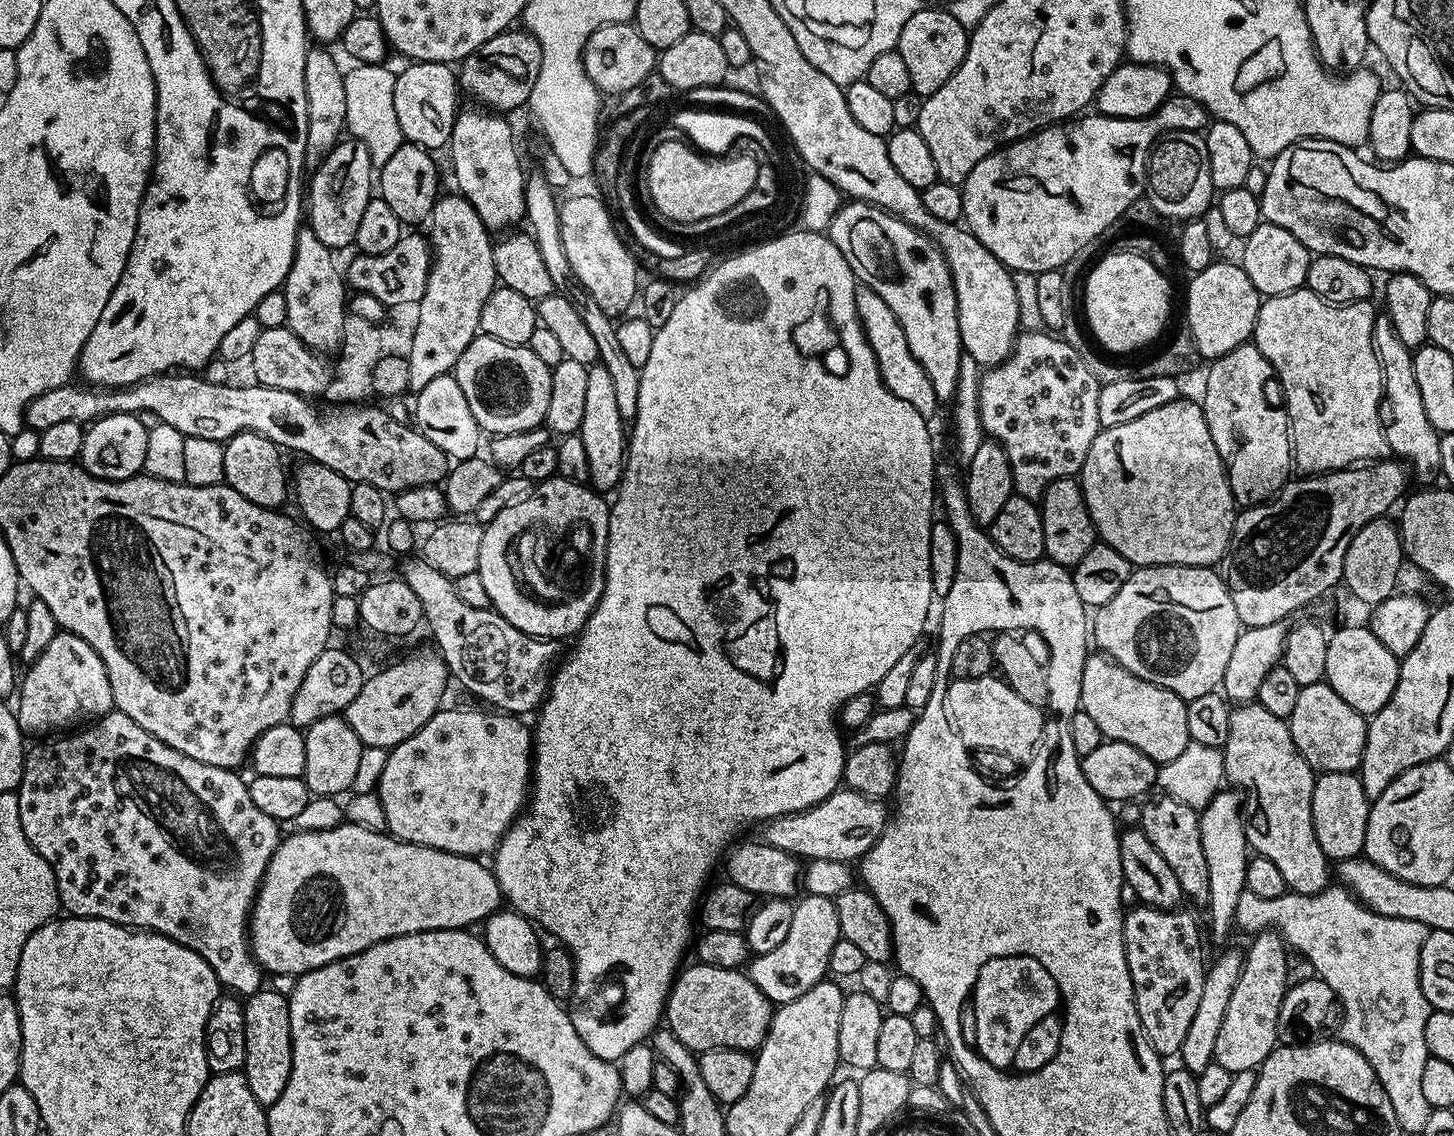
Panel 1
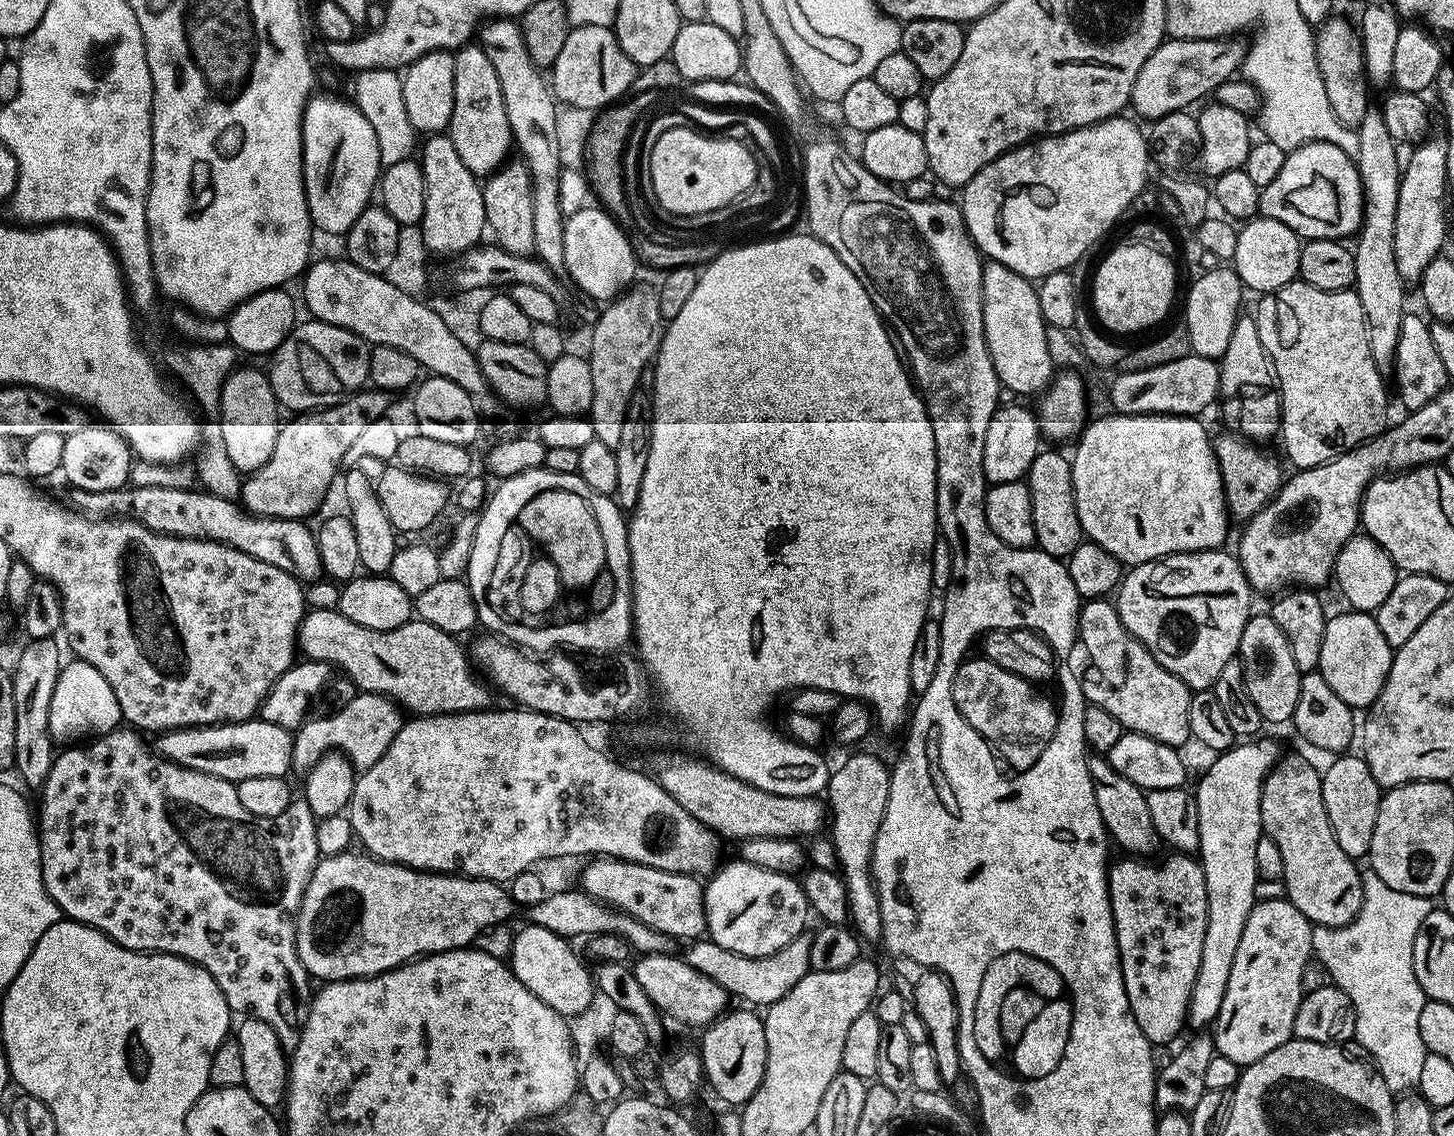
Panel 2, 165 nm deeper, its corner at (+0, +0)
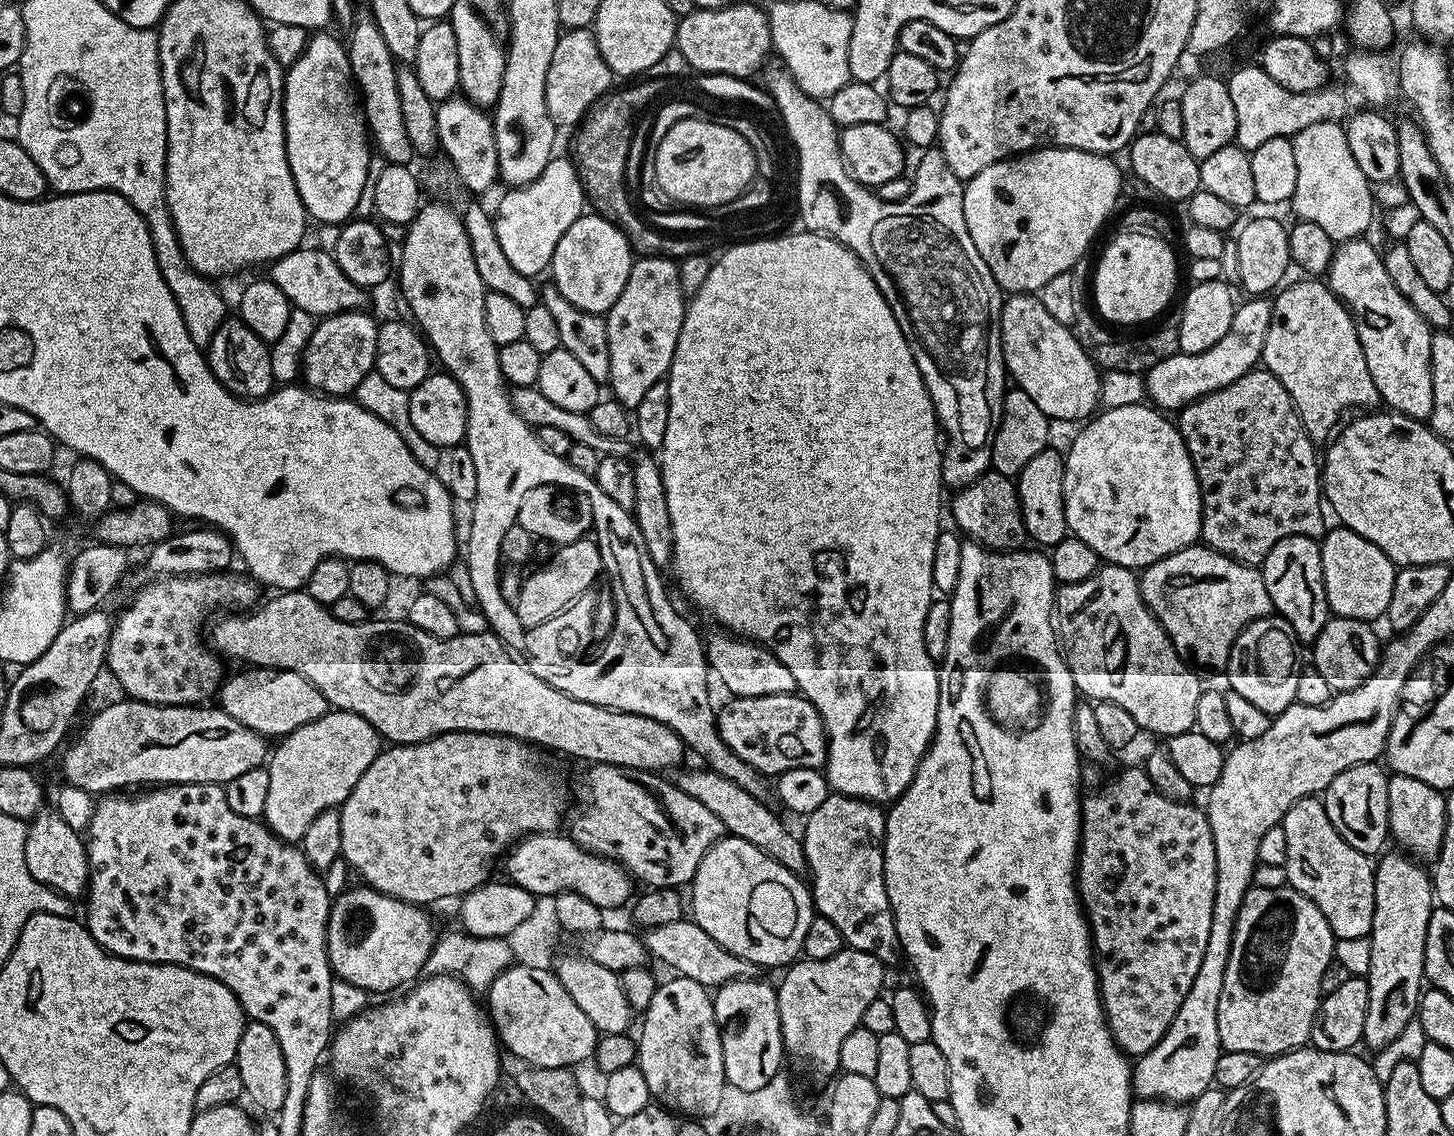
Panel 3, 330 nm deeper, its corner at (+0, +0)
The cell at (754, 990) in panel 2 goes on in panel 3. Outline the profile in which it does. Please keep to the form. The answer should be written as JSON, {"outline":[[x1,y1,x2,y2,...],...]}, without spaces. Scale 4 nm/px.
{"outline":[[681,918,678,922,670,922,666,926,649,928,643,933,644,945,648,948,649,957,653,961,661,960,668,968,673,968,675,975,693,979,707,990,715,990,721,984,728,984,732,980,743,980,751,977,754,966,749,960,738,958,730,954,702,926,698,926,691,918]]}

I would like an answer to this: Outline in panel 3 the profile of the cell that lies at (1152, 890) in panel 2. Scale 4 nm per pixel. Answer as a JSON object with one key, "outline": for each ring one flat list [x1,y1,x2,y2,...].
{"outline":[[1143,767,1128,768,1125,772,1118,773,1117,776,1109,782,1109,784,1102,785,1097,792,1092,792,1089,796,1087,793,1080,802,1080,851,1076,862,1076,890,1080,893,1080,903,1084,909,1085,916,1088,917,1088,927,1092,934,1096,979,1100,982,1100,1001,1104,1004,1104,1017,1108,1019,1108,1028,1112,1032,1112,1037,1116,1040,1116,1045,1120,1048,1120,1051,1129,1058,1145,1056,1151,1048,1158,1046,1158,1042,1162,1038,1162,1034,1166,1034,1166,1030,1170,1030,1170,1026,1174,1022,1174,1014,1178,1014,1178,1006,1182,1006,1182,1002,1185,1000,1186,994,1190,994,1190,986,1194,983,1194,978,1198,975,1198,966,1202,966,1202,954,1206,954,1206,938,1210,938,1210,922,1214,918,1214,898,1216,897,1214,834,1210,834,1210,822,1208,821,1207,811,1205,811,1203,807,1195,808,1194,805,1195,803,1192,802,1166,798,1150,782,1147,771,1145,771]]}

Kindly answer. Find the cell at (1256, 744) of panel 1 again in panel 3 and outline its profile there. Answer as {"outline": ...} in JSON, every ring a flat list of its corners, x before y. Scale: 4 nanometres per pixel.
{"outline":[[1307,796,1290,810,1286,810,1282,826,1286,830,1286,862,1284,869,1288,884,1298,890,1330,922,1330,930,1337,940,1368,938,1374,922,1374,882,1376,869,1366,854,1354,850,1338,830,1324,809,1323,799]]}

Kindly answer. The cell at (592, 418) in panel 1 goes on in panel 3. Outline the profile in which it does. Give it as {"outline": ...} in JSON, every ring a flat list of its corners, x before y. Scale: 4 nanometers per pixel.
{"outline":[[648,254,633,263,618,302,606,313,610,342,610,374,606,384,612,387,611,399,634,410,646,390,667,377,678,346,685,307,686,297,675,259]]}

